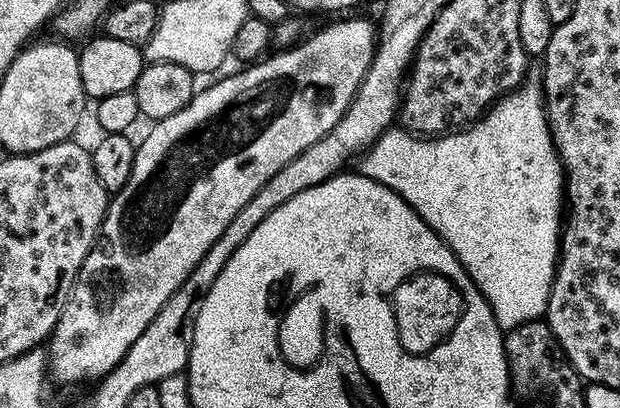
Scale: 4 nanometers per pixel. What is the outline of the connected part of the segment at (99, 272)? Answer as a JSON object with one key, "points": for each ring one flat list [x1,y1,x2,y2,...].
{"points":[[348,17,337,18,340,19,337,23,322,28,305,43,298,44,299,42,297,42,287,49,280,49,284,51,278,52,277,55,269,54,267,57,245,66,240,69,244,71,230,76,229,79,220,79,217,83,210,84,205,91,204,88,197,90,190,102,182,109,178,109,178,113,174,113,174,117,157,119,149,126,152,128,149,129,148,136,142,141,139,140,136,148,134,169,130,169,130,181,126,181,126,185,122,185,122,189,111,196,108,211,100,226,100,234,95,245,90,249,86,261,82,261,82,269,78,273,70,297,58,317,58,325,51,333,50,342,46,347,46,367,51,378,53,375,60,383,84,383,87,379,99,381,109,371,113,371,118,365,118,361,122,361,122,357,130,349,130,345,134,341,138,341,138,337,142,337,146,325,150,325,150,321,154,321,158,309,162,309,162,305,166,305,170,296,184,284,186,277,190,277,194,265,198,265,198,261,202,261,202,257,206,257,206,249,210,249,210,245,214,245,214,241,218,241,218,237,222,237,222,229,226,229,226,225,230,225,230,221,234,221,238,209,242,209,242,205,246,205,246,201,250,201,250,197,254,197,254,193,258,193,258,189,262,189,262,185,266,185,266,181,270,181,270,177,274,177,274,173,278,173,278,169,290,165,290,161,294,161,294,157,298,157,303,151,310,149,310,145,314,145,314,141,326,137,326,133,330,133,330,129,334,129,334,125,338,125,338,121,346,113,348,106,352,104,352,99,356,96,357,89,360,88,360,82,364,80,368,66,372,63,372,55,376,52,378,38,378,27,373,20,371,23,368,19,344,18]]}

